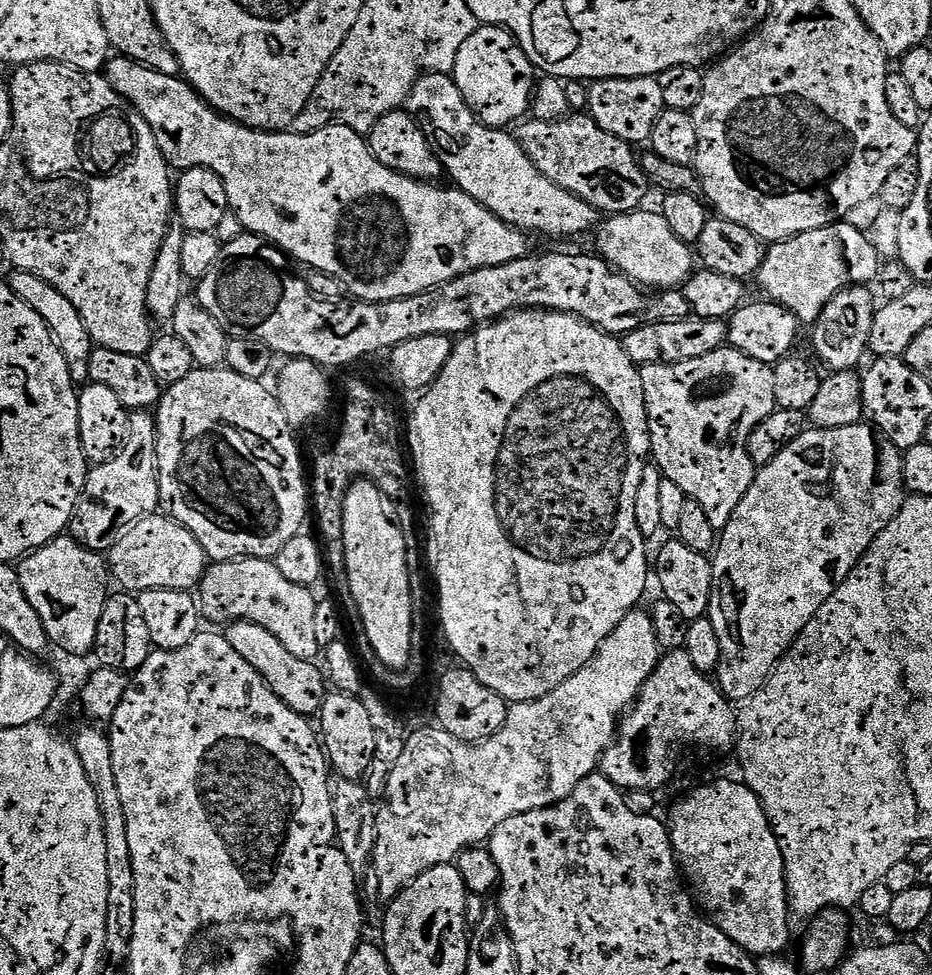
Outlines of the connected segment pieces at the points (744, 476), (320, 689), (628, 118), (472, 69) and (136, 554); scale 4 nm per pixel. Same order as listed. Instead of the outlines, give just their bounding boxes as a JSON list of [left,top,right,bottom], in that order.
[[639,346,777,530],[226,621,326,718],[588,76,664,146],[450,26,534,129],[106,514,204,594]]

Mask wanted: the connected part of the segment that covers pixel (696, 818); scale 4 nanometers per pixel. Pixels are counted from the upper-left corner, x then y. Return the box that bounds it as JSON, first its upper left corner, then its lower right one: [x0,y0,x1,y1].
[667,780,790,956]

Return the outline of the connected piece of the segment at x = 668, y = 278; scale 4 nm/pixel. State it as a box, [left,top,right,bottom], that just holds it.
[596,211,694,290]

